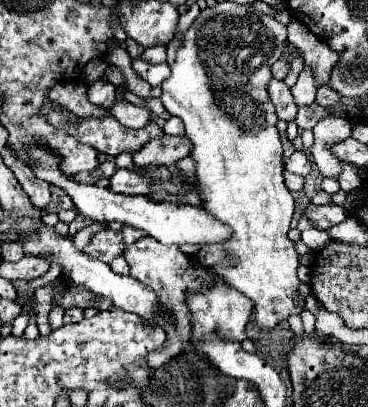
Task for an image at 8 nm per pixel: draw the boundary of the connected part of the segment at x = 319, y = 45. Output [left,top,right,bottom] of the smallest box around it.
[287,18,339,88]

